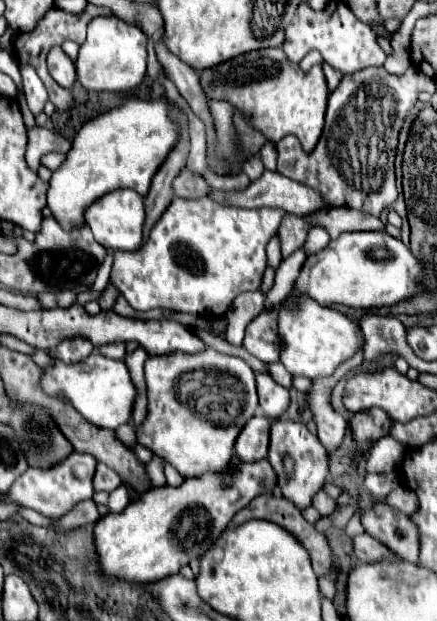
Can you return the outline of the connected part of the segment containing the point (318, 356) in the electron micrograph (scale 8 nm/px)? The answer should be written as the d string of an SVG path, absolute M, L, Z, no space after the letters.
M303 298L299 308L283 308L279 312L279 338L281 338L281 362L293 376L325 378L331 376L337 366L355 356L363 348L363 332L345 314L323 308L311 298Z

